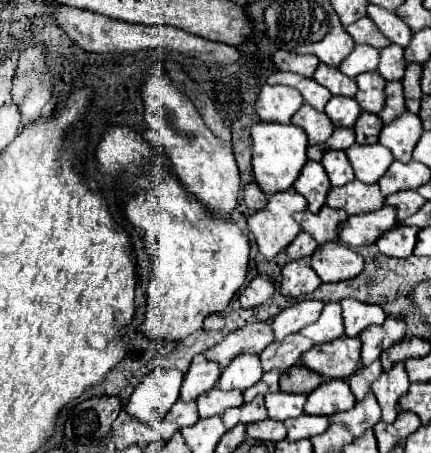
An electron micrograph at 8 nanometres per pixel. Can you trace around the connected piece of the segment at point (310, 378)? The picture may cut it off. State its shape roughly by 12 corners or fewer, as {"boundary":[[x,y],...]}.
{"boundary":[[294,366],[280,376],[280,390],[310,394],[324,382],[304,366]]}

